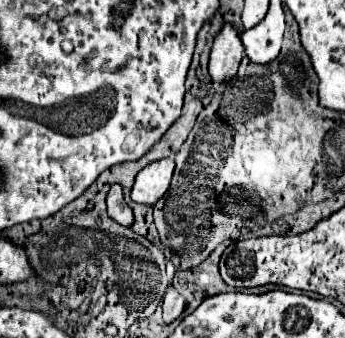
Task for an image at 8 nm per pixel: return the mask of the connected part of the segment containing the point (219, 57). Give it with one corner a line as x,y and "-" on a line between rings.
224,24
214,38
214,46
210,54
212,80
222,82
236,76
242,56
244,56
244,46
240,42
238,28
234,24

